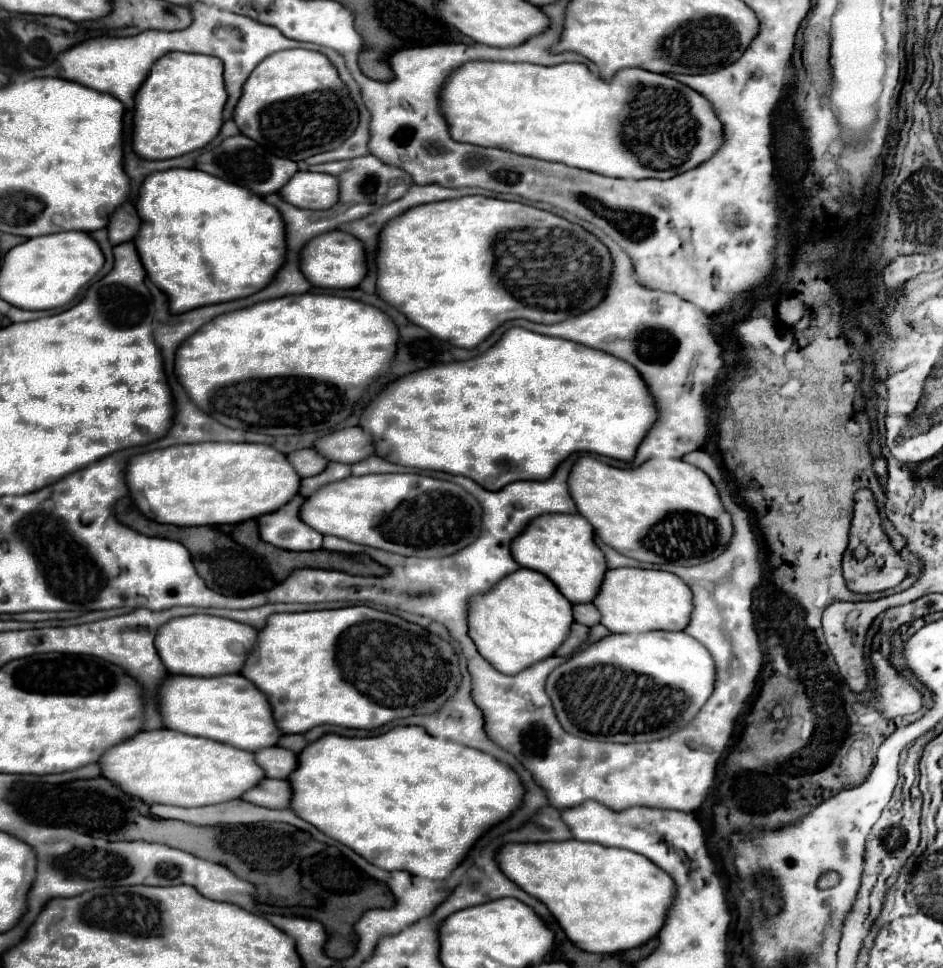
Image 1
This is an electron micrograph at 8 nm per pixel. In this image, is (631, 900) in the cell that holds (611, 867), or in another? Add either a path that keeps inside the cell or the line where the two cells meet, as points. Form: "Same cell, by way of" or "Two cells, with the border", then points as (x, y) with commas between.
Same cell, by way of (635, 898)

